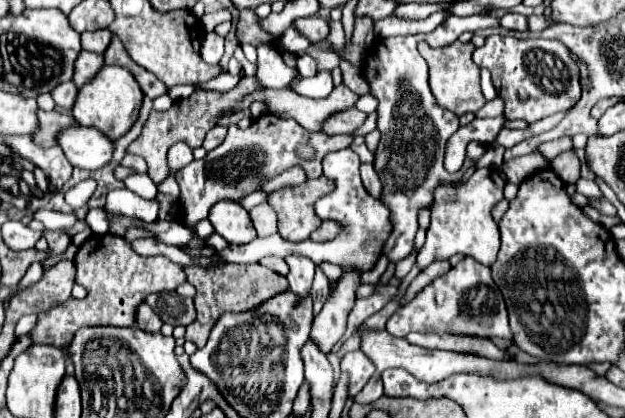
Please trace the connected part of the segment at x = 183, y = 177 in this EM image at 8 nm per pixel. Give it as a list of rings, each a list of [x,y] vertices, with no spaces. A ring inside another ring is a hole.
[[[263,113],[259,119],[251,123],[249,129],[241,129],[237,125],[229,125],[225,141],[209,151],[203,159],[191,161],[181,171],[177,171],[175,179],[179,183],[181,195],[177,201],[177,217],[181,223],[193,233],[191,241],[185,245],[185,249],[203,249],[205,241],[197,235],[195,225],[197,221],[205,219],[209,215],[209,209],[217,201],[239,201],[241,197],[255,193],[261,189],[261,185],[277,175],[281,175],[285,169],[293,165],[301,165],[307,171],[309,179],[321,177],[321,159],[329,151],[337,151],[343,147],[349,147],[353,143],[353,135],[327,135],[327,133],[309,133],[305,131],[297,121],[275,117],[273,113]],[[299,145],[311,145],[315,149],[313,159],[301,159],[297,153]]]

